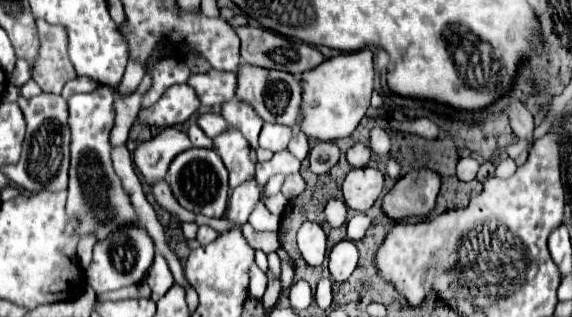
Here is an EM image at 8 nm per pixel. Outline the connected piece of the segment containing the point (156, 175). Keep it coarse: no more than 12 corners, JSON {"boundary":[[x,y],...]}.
{"boundary":[[165,128],[133,152],[145,182],[165,180],[175,154],[191,148],[183,130]]}

